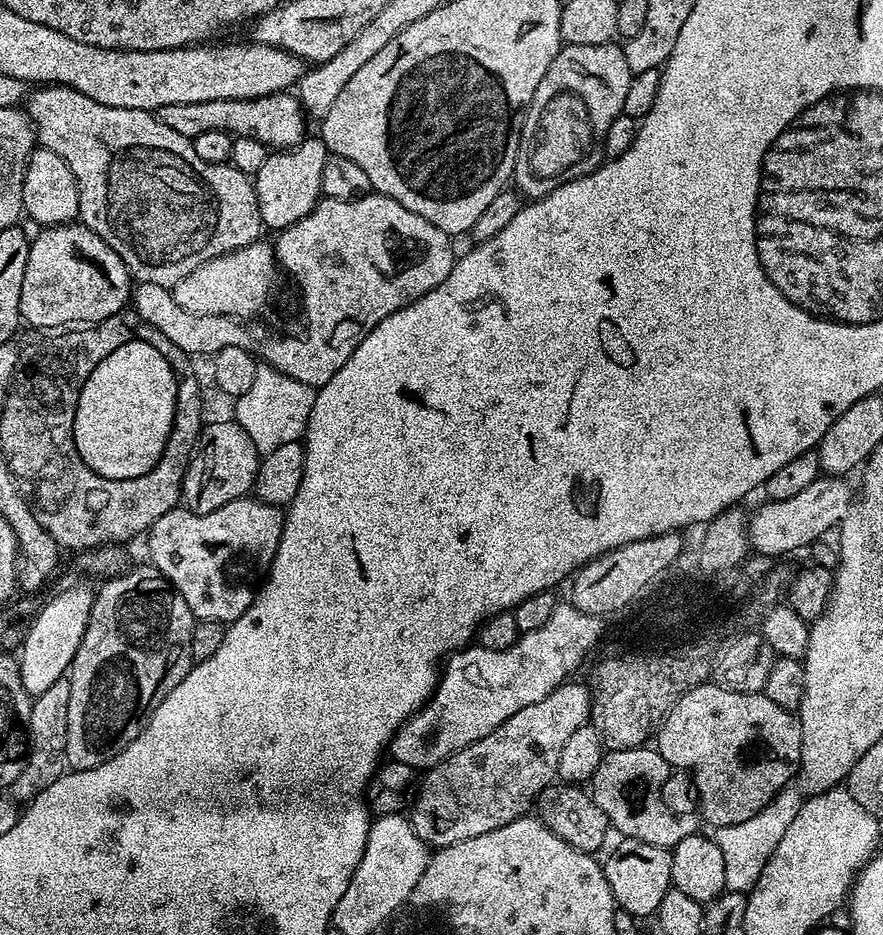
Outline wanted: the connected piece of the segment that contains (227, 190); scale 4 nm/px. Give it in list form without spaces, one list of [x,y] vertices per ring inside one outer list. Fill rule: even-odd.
[[[62,84],[51,86],[40,86],[29,91],[26,96],[26,115],[32,121],[35,139],[39,147],[54,150],[66,166],[70,166],[70,174],[78,182],[78,198],[80,199],[79,223],[86,225],[98,238],[102,238],[110,247],[116,251],[118,258],[122,258],[124,265],[128,267],[129,273],[139,283],[154,282],[161,284],[164,288],[171,288],[172,285],[182,282],[186,274],[194,274],[198,266],[210,262],[214,258],[224,256],[228,252],[233,252],[239,248],[245,248],[257,243],[261,239],[262,225],[260,223],[260,211],[258,210],[258,198],[256,197],[255,183],[246,174],[234,168],[231,163],[211,164],[202,162],[198,154],[194,151],[191,139],[182,134],[177,134],[175,130],[170,130],[170,126],[162,126],[162,122],[156,119],[155,115],[143,110],[133,108],[115,108],[114,106],[102,106],[102,102],[94,102],[94,98],[86,98],[76,88],[69,88]]]

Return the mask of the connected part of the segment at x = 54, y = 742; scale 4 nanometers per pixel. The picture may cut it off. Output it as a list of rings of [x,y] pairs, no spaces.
[[[67,678],[54,682],[42,690],[32,701],[28,738],[26,741],[26,763],[22,774],[13,782],[10,796],[13,801],[30,802],[46,790],[46,786],[63,776],[66,771],[64,751],[66,750],[66,718],[70,710],[70,682]]]

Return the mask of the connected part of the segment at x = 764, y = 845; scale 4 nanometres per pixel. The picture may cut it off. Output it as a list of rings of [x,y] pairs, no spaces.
[[[789,786],[782,789],[765,808],[758,810],[758,814],[754,814],[754,818],[746,818],[746,822],[734,822],[734,826],[722,826],[715,829],[714,839],[718,850],[722,850],[722,862],[726,862],[724,887],[727,891],[745,894],[752,891],[770,854],[774,854],[778,842],[782,842],[782,834],[786,834],[798,810],[802,810],[806,796],[799,787],[797,788]]]

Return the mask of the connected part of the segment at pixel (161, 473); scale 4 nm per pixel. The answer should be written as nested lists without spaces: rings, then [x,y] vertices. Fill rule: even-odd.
[[[141,321],[138,326],[134,330],[135,337],[154,347],[154,350],[158,350],[166,358],[166,362],[170,363],[177,376],[174,422],[172,423],[170,434],[167,435],[166,446],[163,448],[163,452],[154,467],[140,477],[138,481],[140,492],[134,494],[132,492],[130,496],[131,504],[135,509],[136,529],[143,533],[149,522],[166,515],[169,510],[181,503],[185,472],[188,469],[189,462],[192,460],[192,453],[204,425],[204,418],[202,418],[204,400],[200,382],[194,377],[194,368],[192,366],[194,362],[191,356],[182,350],[181,347],[174,345],[174,342],[170,342],[162,334],[162,330],[157,330],[154,326],[150,326],[149,323],[144,321]]]

